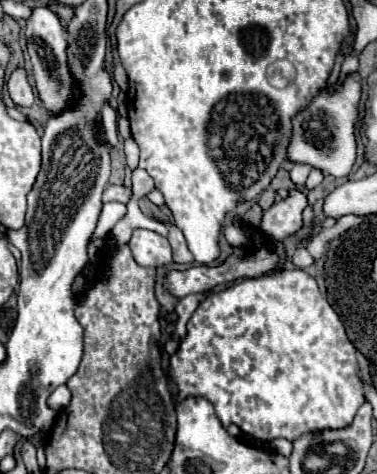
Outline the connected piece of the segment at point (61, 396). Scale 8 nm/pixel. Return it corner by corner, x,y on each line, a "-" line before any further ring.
60,385
60,387
56,387
54,391
52,391
52,395
50,395
50,407
54,409
54,411
62,411
68,403
70,403
70,391
68,391
68,387
66,385

